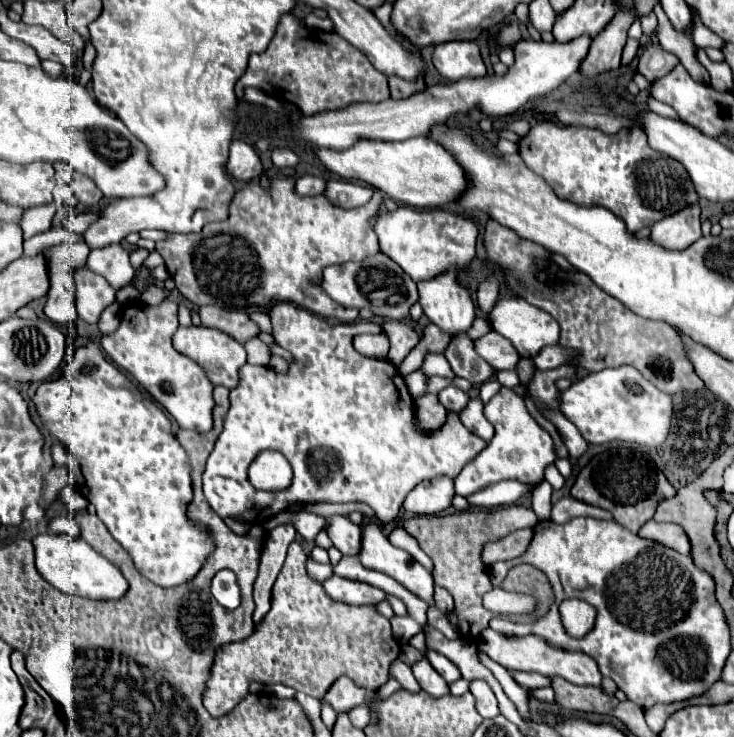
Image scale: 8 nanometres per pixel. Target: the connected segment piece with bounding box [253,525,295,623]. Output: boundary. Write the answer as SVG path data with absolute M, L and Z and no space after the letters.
M281 525L271 531L271 539L263 539L261 559L259 559L259 575L253 583L253 599L255 599L255 613L253 621L261 623L267 611L271 609L271 587L283 567L287 547L295 539L293 525Z

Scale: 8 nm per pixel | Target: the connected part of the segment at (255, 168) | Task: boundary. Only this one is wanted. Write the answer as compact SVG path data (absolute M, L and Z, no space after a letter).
M233 141L231 143L225 169L233 179L243 181L243 183L249 183L251 179L255 179L263 173L257 151L251 145L247 145L245 141Z

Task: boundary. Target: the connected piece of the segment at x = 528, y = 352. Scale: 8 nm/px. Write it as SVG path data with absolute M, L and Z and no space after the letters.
M507 295L507 297L501 297L489 317L491 321L491 327L501 333L505 339L511 341L511 345L517 349L517 353L521 357L527 357L527 359L533 359L543 347L547 345L557 345L559 343L559 327L557 327L557 321L541 311L539 307L527 303L525 299L521 297L513 297L513 295Z

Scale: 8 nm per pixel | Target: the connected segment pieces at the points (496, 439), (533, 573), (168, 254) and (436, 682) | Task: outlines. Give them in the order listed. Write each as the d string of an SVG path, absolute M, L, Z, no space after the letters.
M501 387L501 391L484 406L484 415L495 427L495 435L487 443L487 447L471 463L467 463L465 469L455 477L457 494L453 498L453 506L458 511L470 507L465 497L489 487L491 483L499 483L503 479L515 479L521 483L539 483L543 479L543 469L556 459L555 454L549 454L549 450L553 448L549 433L543 427L539 427L539 423L527 411L521 395L517 395L513 389Z
M520 564L513 567L507 574L505 580L502 583L502 587L507 591L523 592L527 595L533 595L537 597L539 601L539 607L537 607L537 613L533 617L509 617L511 621L517 621L517 623L529 623L531 619L537 619L537 617L545 617L549 607L553 605L555 601L555 595L553 595L553 587L547 579L547 575L529 564Z
M289 177L271 179L271 191L265 193L257 183L249 183L235 193L227 219L207 223L199 233L167 233L167 239L155 243L155 249L165 259L169 277L177 283L177 289L185 299L195 305L219 307L267 307L277 301L293 301L319 317L331 317L343 323L353 323L357 319L357 309L339 305L323 291L321 271L327 265L361 261L373 253L379 253L379 239L371 229L371 221L379 215L383 195L375 191L367 205L357 209L341 209L331 205L323 195L299 197L293 191L293 185L295 181Z
M421 659L421 663L413 663L411 669L413 669L413 675L415 675L417 683L421 685L421 689L427 691L429 695L441 697L441 695L449 693L447 681L431 667L431 663L427 659Z

